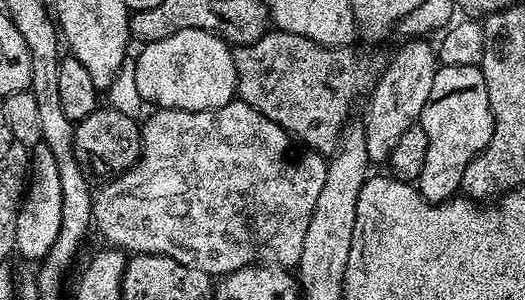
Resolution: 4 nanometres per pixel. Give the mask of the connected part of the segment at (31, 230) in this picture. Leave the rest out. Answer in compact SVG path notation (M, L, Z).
M43 140L30 150L30 173L26 179L26 193L16 212L17 255L42 260L58 240L58 228L62 228L62 183L58 180L58 160Z

